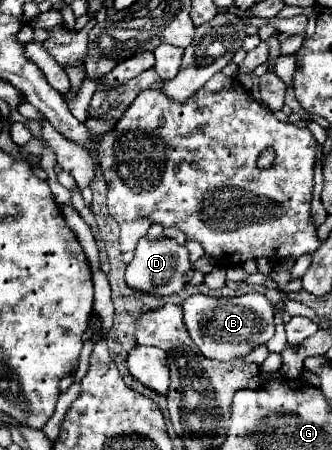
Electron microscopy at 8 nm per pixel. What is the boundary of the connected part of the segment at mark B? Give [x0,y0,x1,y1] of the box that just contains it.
[182,293,276,361]

